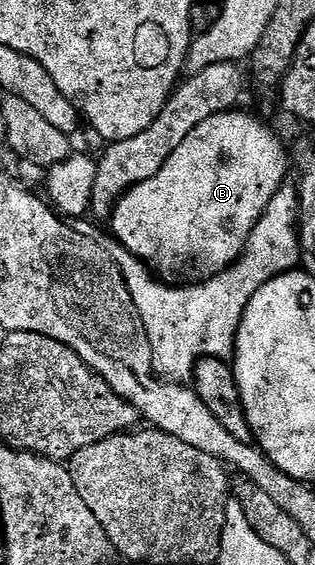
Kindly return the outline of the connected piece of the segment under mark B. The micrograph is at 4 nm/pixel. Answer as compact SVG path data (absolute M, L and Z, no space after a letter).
M241 108L227 110L223 114L213 114L207 120L203 120L203 124L199 124L199 128L195 128L195 132L191 132L191 136L187 136L187 140L183 140L183 144L179 144L179 148L175 148L175 152L171 152L167 164L163 164L163 168L159 168L159 172L155 176L143 180L138 186L131 187L123 197L117 199L117 204L111 211L113 234L117 237L116 241L120 245L126 246L140 262L145 263L150 271L156 272L158 275L178 274L181 277L178 279L181 280L214 278L215 275L233 265L237 257L243 253L255 224L259 224L259 216L263 216L263 212L267 208L267 204L271 204L271 198L275 196L275 192L279 192L281 187L286 185L288 178L285 177L288 176L289 170L291 174L291 158L290 155L289 158L285 155L285 146L281 143L280 136L271 127L264 126L255 115L244 114Z

